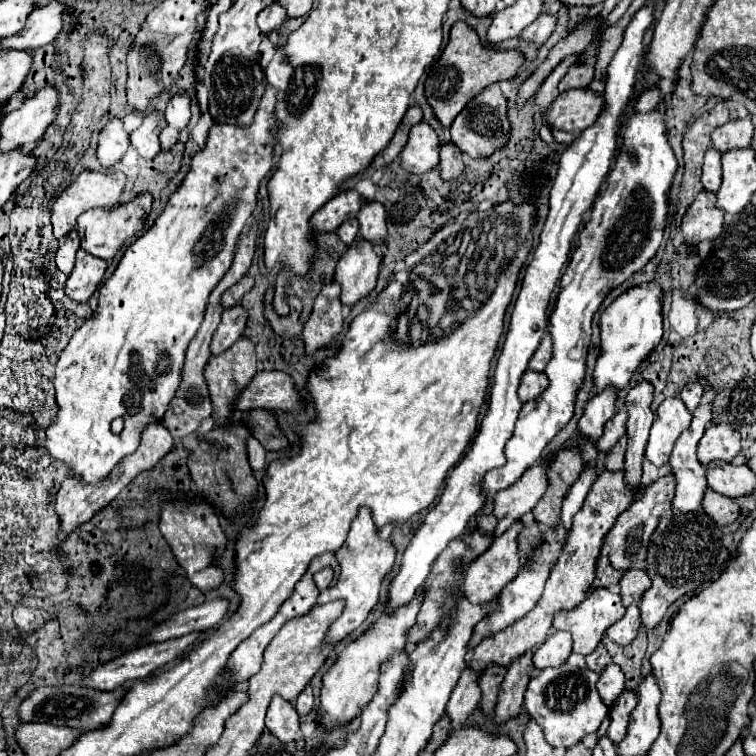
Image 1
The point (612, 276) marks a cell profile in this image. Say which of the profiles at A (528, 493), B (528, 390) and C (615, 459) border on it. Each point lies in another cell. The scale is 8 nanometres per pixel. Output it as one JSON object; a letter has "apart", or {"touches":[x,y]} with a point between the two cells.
{"A":{"touches":[511,485]},"B":{"touches":[543,390]},"C":"apart"}

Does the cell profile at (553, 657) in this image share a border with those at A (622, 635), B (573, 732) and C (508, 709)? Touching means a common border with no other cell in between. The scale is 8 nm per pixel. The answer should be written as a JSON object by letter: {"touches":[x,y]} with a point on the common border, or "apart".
{"A":"apart","B":{"touches":[553,666]},"C":{"touches":[532,659]}}

